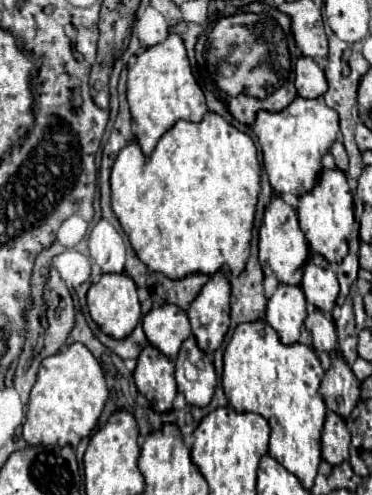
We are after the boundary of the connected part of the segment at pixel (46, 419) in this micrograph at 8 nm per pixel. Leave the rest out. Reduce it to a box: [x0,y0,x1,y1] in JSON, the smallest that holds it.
[23,343,107,447]

